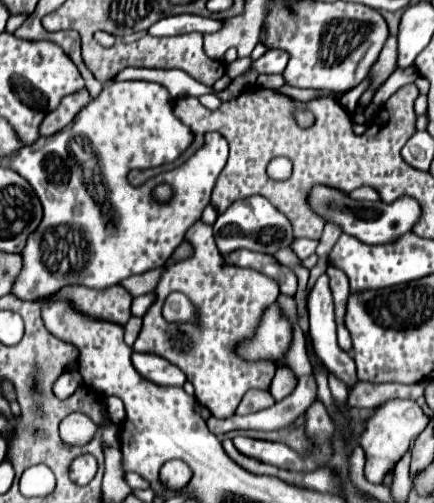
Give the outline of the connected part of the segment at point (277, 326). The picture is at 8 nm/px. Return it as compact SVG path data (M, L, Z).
M277 303L265 311L265 319L261 327L257 327L257 335L251 341L245 341L239 347L239 353L245 359L269 359L277 367L281 367L281 355L285 347L291 343L291 327L289 321L279 311Z

